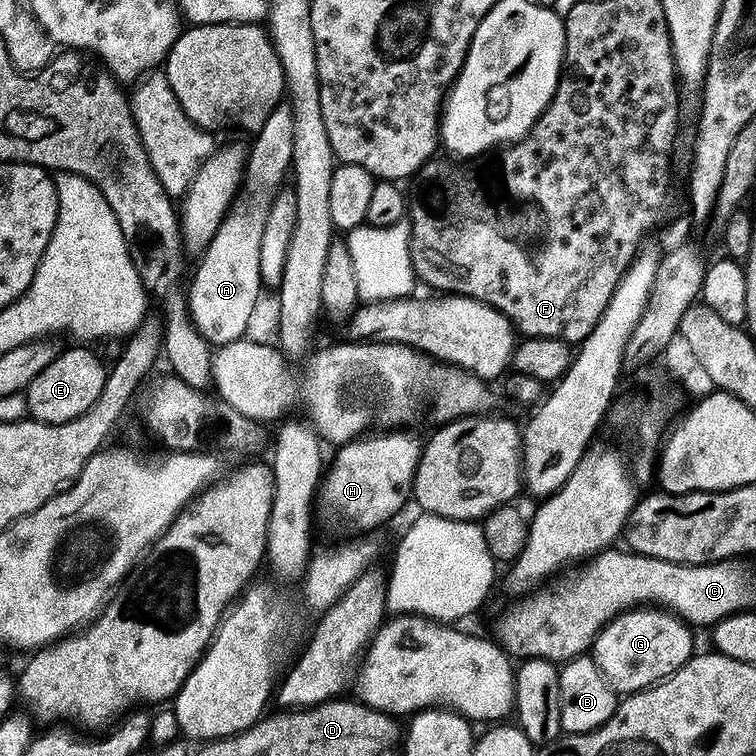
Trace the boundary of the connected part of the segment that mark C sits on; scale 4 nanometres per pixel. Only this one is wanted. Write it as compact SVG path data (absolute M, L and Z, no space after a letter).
M612 546L603 552L595 553L579 570L570 584L562 584L556 590L542 590L526 604L526 608L510 611L498 624L497 643L511 657L520 660L548 660L563 664L576 656L587 653L596 641L597 634L616 616L636 607L653 606L677 615L689 627L713 627L716 622L749 607L754 594L752 582L745 570L734 560L713 561L711 564L676 564L662 558L640 556L631 550L619 552Z

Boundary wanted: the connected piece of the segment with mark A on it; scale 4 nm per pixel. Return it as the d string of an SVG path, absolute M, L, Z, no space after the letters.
M281 102L279 106L266 118L260 131L255 133L252 144L252 152L247 153L244 166L244 178L242 181L243 196L239 199L237 206L229 211L220 224L220 229L212 238L203 254L199 257L200 265L192 276L192 285L186 288L186 299L188 301L188 315L201 336L208 341L209 345L219 346L229 344L241 339L256 312L256 303L260 300L260 243L264 233L264 223L268 217L268 210L274 199L274 190L281 187L284 175L289 175L292 167L292 110L287 103Z

